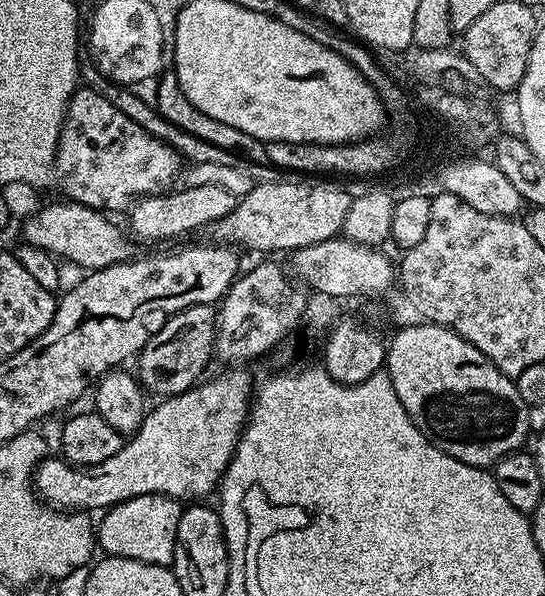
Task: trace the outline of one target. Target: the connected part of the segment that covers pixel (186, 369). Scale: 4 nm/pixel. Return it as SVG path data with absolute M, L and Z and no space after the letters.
M196 305L177 311L169 316L163 322L162 328L142 346L136 359L137 378L151 396L158 395L154 397L184 393L207 374L206 366L209 365L210 358L213 360L216 355L214 341L217 337L216 311L213 306Z

